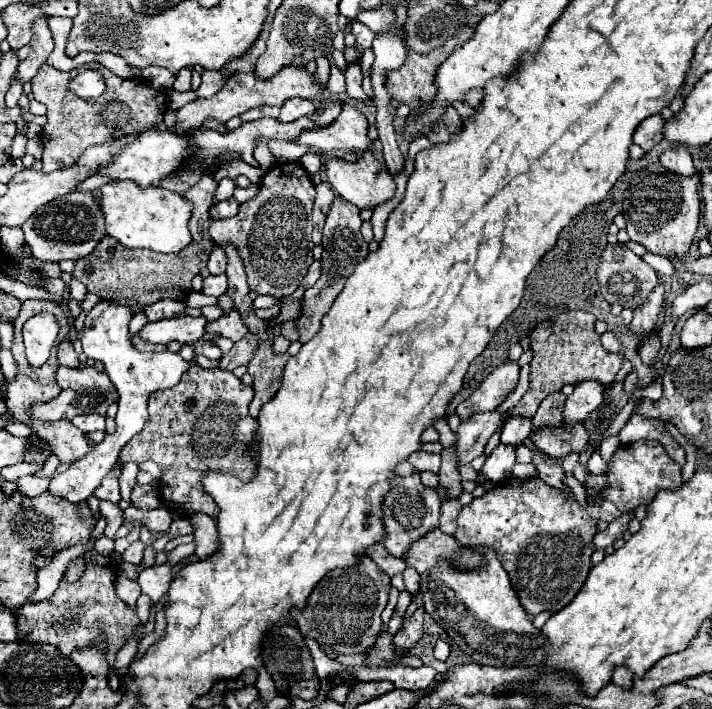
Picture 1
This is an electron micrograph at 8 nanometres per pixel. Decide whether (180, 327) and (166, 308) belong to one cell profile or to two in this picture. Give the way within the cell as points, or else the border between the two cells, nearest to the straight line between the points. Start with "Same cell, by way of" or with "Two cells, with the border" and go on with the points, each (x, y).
Two cells, with the border (150, 321), (156, 322), (160, 319), (169, 319), (186, 315)

